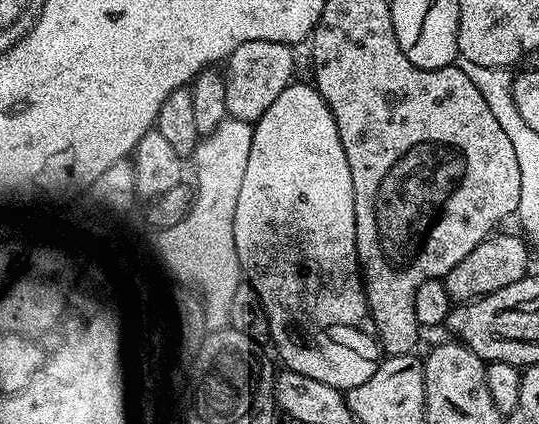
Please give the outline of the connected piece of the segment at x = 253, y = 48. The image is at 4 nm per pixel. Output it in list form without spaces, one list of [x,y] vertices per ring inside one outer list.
[[[245,42],[233,50],[233,54],[225,61],[225,106],[227,115],[233,120],[250,120],[261,118],[269,106],[273,106],[281,90],[292,83],[295,72],[295,56],[292,45],[281,42]]]

